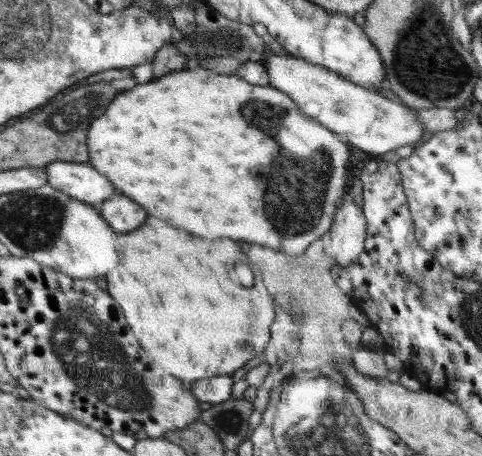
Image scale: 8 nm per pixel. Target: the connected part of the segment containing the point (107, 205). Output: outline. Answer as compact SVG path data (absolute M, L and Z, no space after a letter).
M125 196L111 197L98 207L100 213L118 234L137 230L149 216L145 208L141 208L137 202Z

